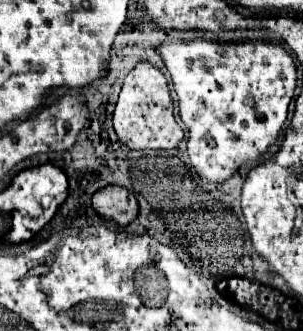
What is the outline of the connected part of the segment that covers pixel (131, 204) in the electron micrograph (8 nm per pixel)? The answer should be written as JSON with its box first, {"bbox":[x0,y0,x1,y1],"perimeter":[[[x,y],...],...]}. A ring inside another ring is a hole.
{"bbox":[93,185,137,225],"perimeter":[[[107,185],[93,195],[93,209],[119,225],[129,225],[137,217],[137,199],[131,191],[117,185]]]}

